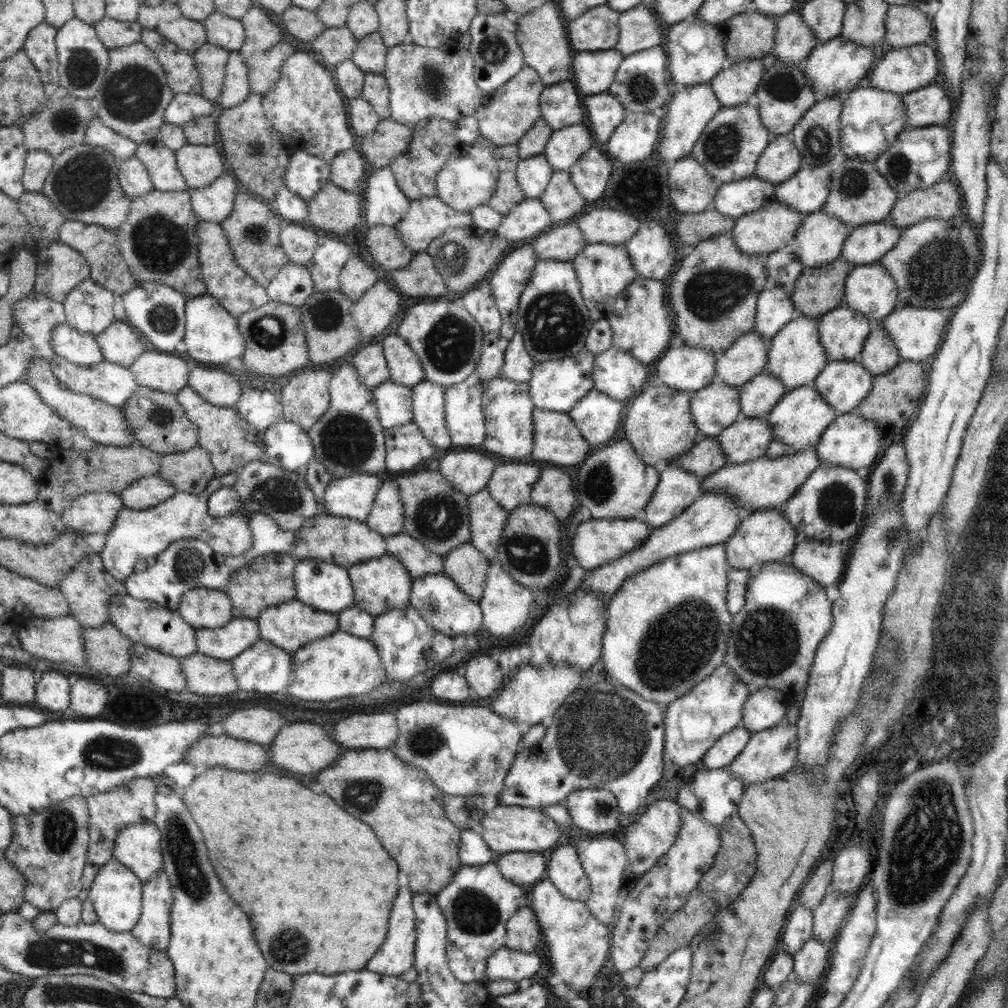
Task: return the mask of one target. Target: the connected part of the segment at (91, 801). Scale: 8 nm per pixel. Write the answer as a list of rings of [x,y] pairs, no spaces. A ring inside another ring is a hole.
[[[134,778],[126,785],[110,789],[110,792],[88,796],[87,806],[89,807],[90,841],[86,852],[85,868],[83,869],[82,888],[89,889],[92,886],[94,877],[101,866],[104,866],[110,859],[114,858],[115,841],[119,831],[122,831],[130,824],[152,823],[156,816],[155,793],[157,790],[152,778]]]

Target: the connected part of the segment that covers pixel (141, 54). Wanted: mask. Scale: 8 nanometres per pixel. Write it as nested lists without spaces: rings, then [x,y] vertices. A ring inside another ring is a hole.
[[[141,40],[126,46],[110,49],[108,54],[109,65],[104,82],[91,100],[95,108],[95,114],[100,117],[100,120],[109,129],[121,133],[138,145],[157,139],[160,127],[165,123],[166,107],[170,104],[172,97],[175,96],[167,86],[164,67],[158,62],[150,48],[142,43]]]

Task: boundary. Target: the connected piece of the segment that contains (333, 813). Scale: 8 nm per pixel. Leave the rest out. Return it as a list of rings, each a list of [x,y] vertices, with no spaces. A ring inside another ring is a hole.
[[[213,767],[204,774],[197,774],[194,782],[186,788],[182,798],[188,806],[188,810],[194,814],[196,823],[202,828],[202,834],[204,834],[204,840],[208,846],[208,856],[212,860],[216,874],[220,876],[222,884],[230,892],[230,896],[250,916],[250,922],[254,926],[254,936],[258,940],[258,946],[260,946],[268,966],[293,976],[306,973],[334,975],[346,972],[346,970],[366,969],[366,962],[378,952],[378,948],[384,942],[384,934],[388,934],[388,918],[390,918],[392,900],[398,896],[398,888],[400,888],[398,886],[398,864],[382,848],[378,836],[374,834],[374,830],[370,830],[370,826],[366,826],[362,820],[354,818],[352,814],[346,814],[346,810],[336,806],[326,794],[314,794],[310,788],[302,786],[300,782],[296,782],[292,778],[276,776],[276,774],[268,774],[268,772],[264,772],[264,774],[234,772],[234,770]]]

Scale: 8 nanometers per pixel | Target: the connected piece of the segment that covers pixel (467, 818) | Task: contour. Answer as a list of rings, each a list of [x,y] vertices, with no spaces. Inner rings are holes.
[[[444,793],[441,806],[446,813],[446,818],[453,822],[454,826],[458,826],[458,829],[469,829],[481,834],[481,822],[485,813],[483,803],[484,798],[481,794],[472,794],[471,796],[459,798]]]

